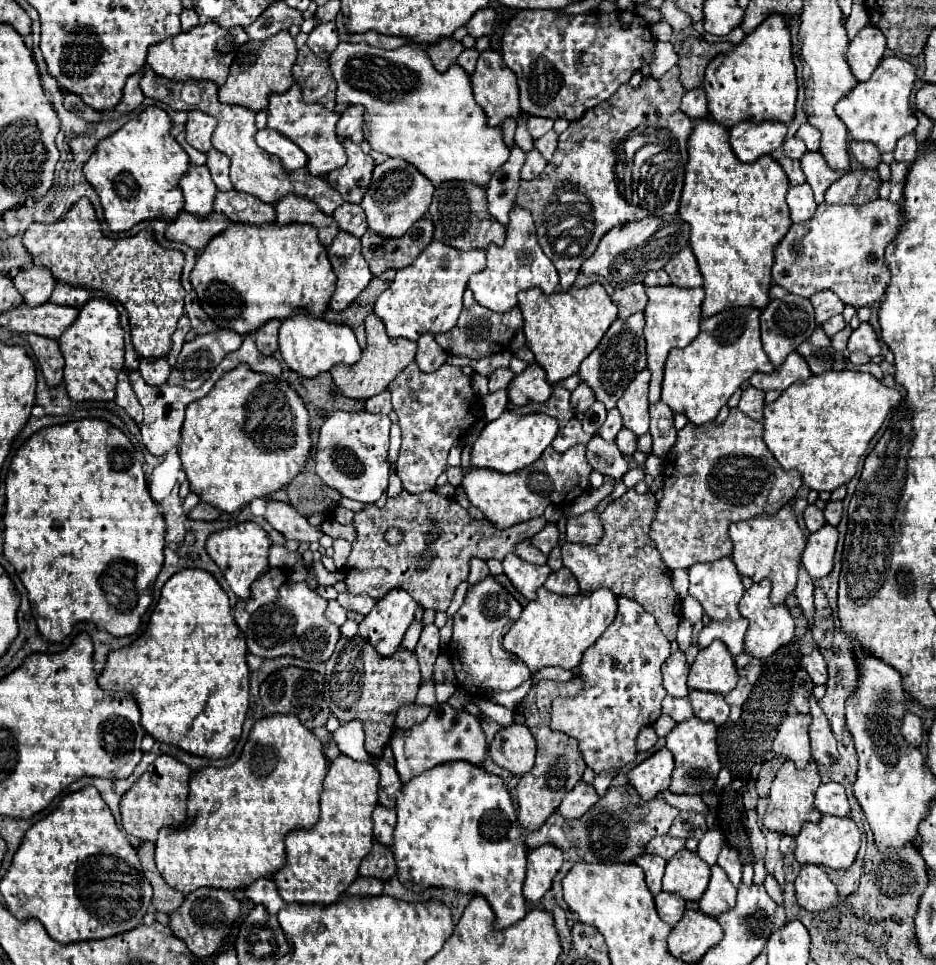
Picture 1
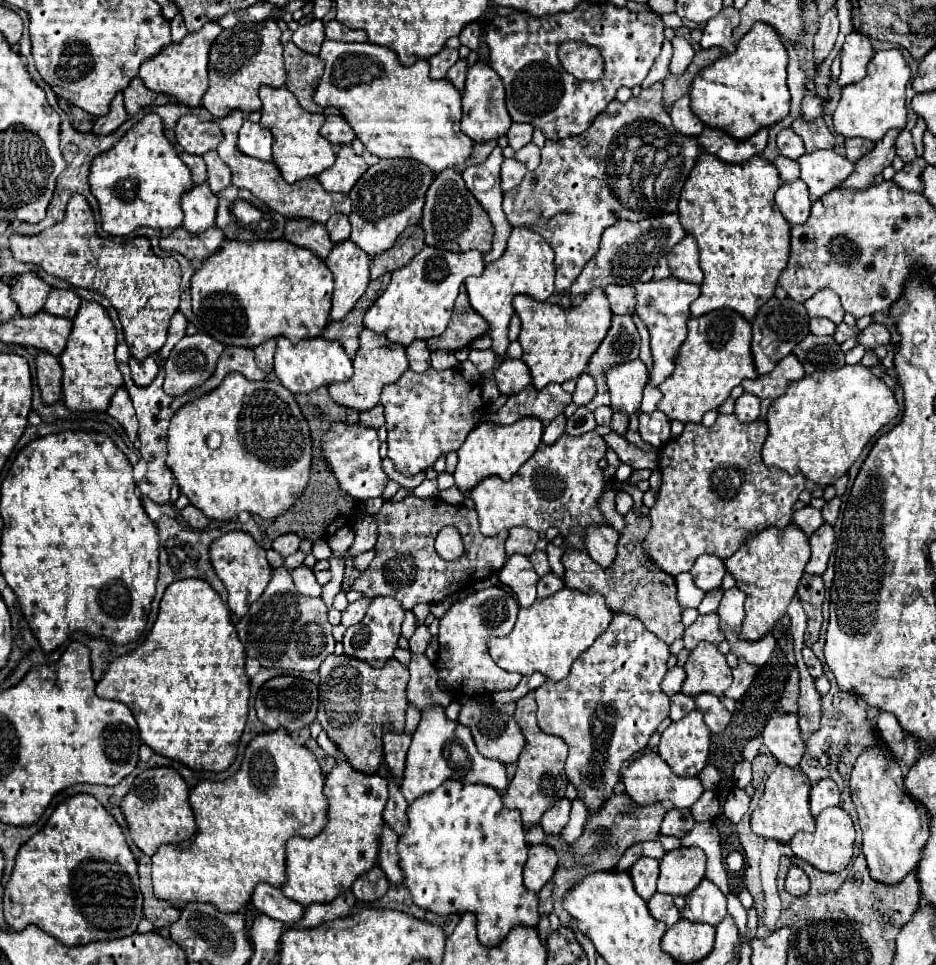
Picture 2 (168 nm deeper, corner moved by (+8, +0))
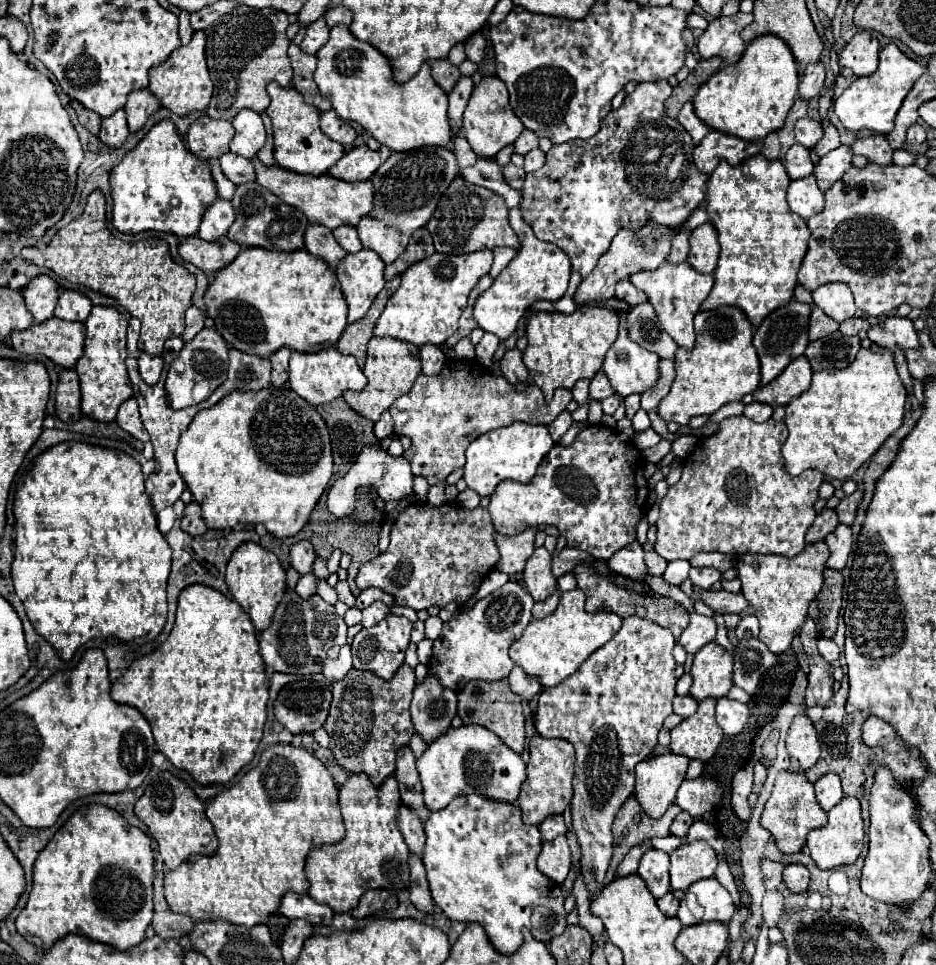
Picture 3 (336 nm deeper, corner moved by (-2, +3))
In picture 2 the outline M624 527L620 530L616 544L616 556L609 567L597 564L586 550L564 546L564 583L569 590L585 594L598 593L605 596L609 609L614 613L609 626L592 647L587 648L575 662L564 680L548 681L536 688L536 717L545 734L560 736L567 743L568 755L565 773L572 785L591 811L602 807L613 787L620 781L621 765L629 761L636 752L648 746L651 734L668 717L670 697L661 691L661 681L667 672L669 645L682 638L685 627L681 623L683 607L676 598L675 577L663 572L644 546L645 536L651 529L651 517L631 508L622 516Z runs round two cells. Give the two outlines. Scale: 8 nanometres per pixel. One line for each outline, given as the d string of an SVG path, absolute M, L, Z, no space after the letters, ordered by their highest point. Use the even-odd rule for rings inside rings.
M631 508L622 517L624 527L620 530L616 556L609 567L597 564L586 550L564 546L561 562L565 567L565 587L585 594L598 593L605 596L607 606L613 613L621 612L641 620L649 632L670 645L674 640L682 638L685 631L681 623L683 607L676 598L675 577L663 572L646 551L644 540L651 529L651 517L635 512L635 508Z
M614 612L609 626L592 647L587 648L575 662L564 680L548 681L536 688L536 717L545 734L560 736L567 743L565 773L591 811L602 807L613 787L620 781L621 765L636 752L648 746L651 734L668 717L670 697L661 691L661 681L667 672L669 645L649 632L641 620L632 615Z

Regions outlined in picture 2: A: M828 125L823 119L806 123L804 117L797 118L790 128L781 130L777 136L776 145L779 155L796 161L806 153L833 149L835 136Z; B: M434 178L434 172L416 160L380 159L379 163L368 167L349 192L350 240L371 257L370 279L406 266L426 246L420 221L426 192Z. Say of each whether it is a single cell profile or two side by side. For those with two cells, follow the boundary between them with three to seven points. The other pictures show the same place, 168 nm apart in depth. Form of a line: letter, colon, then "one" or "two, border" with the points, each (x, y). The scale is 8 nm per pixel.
A: two, border (790, 128), (801, 139), (803, 149), (806, 152)
B: two, border (419, 223), (409, 225), (387, 250), (371, 257)

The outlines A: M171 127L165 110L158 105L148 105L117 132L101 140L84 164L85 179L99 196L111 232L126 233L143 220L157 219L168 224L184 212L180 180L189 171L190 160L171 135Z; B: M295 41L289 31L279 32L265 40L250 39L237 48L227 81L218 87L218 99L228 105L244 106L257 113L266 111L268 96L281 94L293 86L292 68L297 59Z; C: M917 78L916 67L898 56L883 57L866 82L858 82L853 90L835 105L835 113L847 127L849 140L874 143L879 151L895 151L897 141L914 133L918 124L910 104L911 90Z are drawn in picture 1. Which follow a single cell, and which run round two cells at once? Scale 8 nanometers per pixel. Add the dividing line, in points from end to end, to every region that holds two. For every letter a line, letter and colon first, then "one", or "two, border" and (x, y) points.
A: one
B: one
C: one

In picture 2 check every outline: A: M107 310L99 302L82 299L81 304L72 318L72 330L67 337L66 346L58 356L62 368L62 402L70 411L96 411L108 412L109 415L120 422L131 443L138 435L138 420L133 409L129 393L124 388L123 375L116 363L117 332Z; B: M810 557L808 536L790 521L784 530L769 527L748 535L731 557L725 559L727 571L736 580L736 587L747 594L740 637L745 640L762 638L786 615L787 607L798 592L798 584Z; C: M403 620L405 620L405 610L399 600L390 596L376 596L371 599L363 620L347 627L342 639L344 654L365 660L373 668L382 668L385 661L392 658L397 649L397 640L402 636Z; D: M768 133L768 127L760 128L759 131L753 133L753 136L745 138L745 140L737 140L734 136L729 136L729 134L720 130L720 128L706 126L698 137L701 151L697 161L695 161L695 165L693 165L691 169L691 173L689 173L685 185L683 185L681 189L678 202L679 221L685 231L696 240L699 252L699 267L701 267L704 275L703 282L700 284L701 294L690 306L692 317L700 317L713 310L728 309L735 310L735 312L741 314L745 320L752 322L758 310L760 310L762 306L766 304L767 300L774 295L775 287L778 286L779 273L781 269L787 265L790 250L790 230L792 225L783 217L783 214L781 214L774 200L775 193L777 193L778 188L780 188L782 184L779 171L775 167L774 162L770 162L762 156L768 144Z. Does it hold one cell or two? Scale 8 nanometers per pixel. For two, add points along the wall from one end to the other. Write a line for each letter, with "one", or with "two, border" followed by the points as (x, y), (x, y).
A: two, border (123, 385), (114, 392), (106, 410)
B: one
C: one
D: two, border (701, 149), (736, 164), (742, 163), (752, 155), (761, 155)

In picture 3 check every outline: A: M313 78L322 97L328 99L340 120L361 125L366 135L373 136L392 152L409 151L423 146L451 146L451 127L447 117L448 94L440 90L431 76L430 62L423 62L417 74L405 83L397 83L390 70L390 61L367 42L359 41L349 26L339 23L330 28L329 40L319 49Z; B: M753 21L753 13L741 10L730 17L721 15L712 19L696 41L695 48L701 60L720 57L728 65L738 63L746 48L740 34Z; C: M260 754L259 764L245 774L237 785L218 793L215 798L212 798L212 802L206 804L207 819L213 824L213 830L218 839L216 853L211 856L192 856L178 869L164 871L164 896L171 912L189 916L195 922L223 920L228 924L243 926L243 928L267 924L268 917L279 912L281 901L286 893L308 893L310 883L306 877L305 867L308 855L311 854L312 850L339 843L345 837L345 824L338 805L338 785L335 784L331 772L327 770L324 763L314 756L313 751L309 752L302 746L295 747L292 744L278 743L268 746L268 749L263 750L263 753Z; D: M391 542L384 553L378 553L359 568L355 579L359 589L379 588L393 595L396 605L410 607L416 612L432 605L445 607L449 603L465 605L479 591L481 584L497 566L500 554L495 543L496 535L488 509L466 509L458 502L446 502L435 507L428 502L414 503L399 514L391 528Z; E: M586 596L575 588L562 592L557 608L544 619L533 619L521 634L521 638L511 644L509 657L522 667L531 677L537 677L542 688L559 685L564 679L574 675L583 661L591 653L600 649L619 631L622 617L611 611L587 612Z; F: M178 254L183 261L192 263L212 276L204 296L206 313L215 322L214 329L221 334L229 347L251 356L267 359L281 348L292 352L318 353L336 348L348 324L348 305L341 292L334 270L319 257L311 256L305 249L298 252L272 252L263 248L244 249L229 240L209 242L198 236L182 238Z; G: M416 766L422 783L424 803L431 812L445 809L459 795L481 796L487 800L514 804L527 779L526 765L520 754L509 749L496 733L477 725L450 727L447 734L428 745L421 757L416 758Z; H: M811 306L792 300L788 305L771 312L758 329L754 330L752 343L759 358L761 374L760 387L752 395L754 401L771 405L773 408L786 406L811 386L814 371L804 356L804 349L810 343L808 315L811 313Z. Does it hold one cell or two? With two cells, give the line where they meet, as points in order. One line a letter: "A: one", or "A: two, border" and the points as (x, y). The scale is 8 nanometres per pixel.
A: one
B: one
C: one
D: one
E: one
F: two, border (242, 248), (229, 264), (212, 276)
G: one
H: two, border (803, 356), (797, 356), (769, 383), (760, 386)

